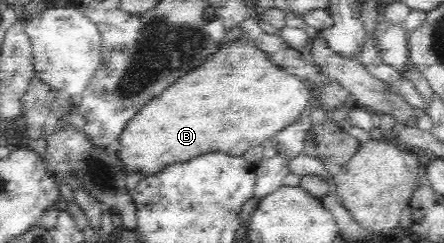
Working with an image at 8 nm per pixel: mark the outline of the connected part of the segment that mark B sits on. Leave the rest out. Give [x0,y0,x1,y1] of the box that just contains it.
[115,36,312,177]

